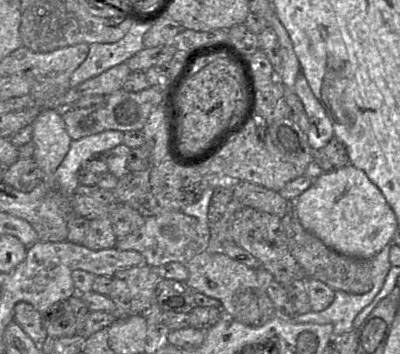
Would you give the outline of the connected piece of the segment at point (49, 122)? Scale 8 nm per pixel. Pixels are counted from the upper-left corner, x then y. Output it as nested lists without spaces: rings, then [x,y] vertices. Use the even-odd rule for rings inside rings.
[[[42,110],[32,125],[33,159],[42,170],[46,182],[53,183],[54,173],[65,158],[71,139],[60,110]]]

